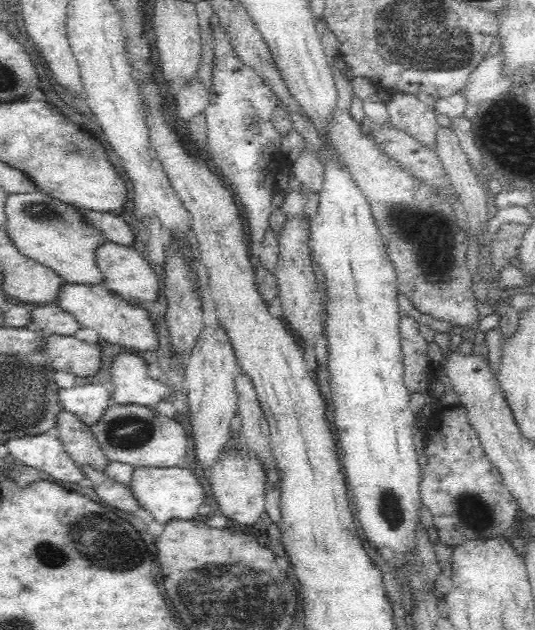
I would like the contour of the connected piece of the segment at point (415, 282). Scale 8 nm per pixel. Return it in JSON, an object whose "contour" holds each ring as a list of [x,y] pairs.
{"contour":[[[335,107],[322,129],[369,203],[397,274],[400,294],[407,296],[421,313],[452,326],[459,325],[465,329],[464,334],[473,336],[482,317],[475,307],[472,275],[465,264],[468,236],[459,228],[451,205],[378,151],[373,139],[353,120],[348,110]]]}

